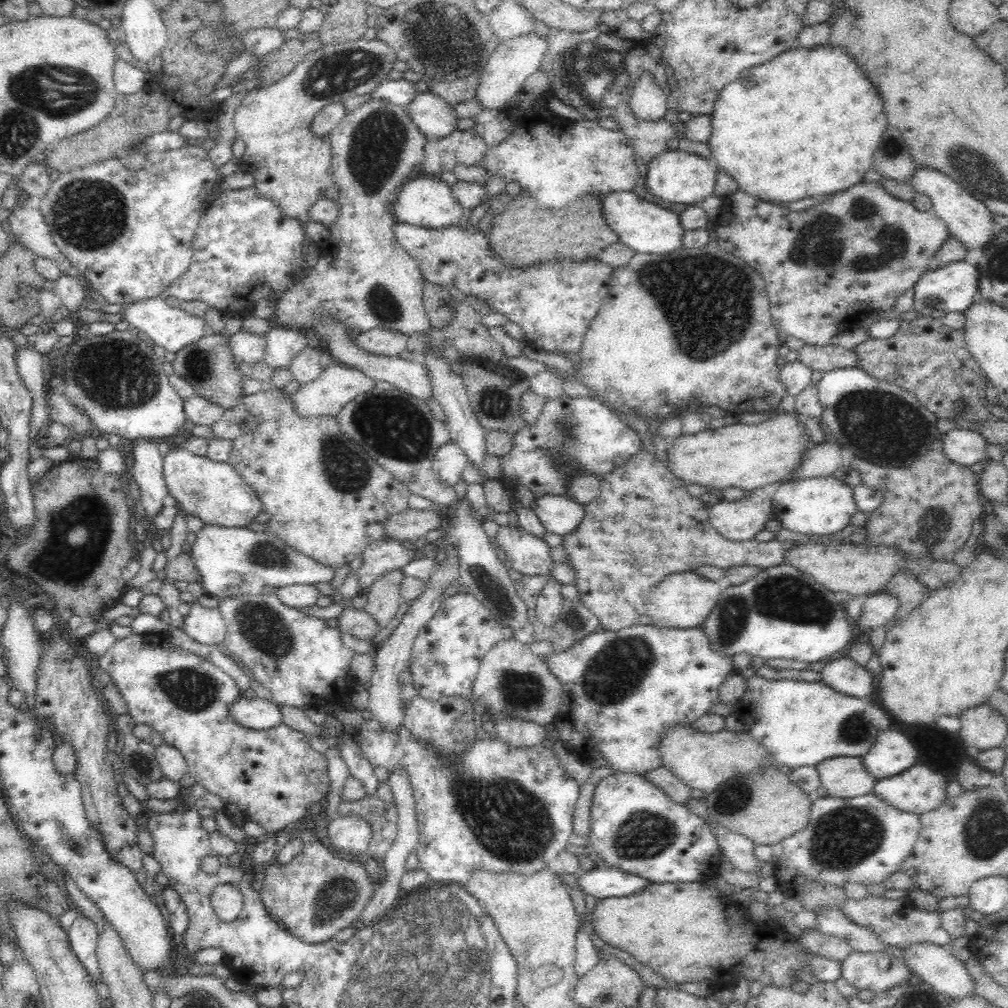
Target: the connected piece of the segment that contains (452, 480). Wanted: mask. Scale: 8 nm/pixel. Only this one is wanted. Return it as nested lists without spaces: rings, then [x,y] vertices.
[[[451,439],[436,450],[432,462],[436,477],[448,487],[454,487],[454,484],[463,480],[468,464],[466,453]]]

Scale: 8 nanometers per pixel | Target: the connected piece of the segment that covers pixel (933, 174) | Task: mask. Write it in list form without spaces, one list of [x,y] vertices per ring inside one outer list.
[[[916,166],[912,170],[908,183],[912,185],[916,194],[930,197],[933,206],[932,213],[946,223],[948,232],[962,241],[968,250],[982,249],[982,246],[986,246],[994,238],[997,227],[993,224],[992,213],[988,211],[986,205],[943,172],[929,166]]]

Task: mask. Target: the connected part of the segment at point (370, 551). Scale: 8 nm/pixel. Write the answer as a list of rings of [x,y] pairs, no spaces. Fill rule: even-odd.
[[[385,538],[370,544],[361,556],[362,565],[357,570],[358,591],[368,590],[379,576],[387,572],[401,570],[418,554],[398,541]]]

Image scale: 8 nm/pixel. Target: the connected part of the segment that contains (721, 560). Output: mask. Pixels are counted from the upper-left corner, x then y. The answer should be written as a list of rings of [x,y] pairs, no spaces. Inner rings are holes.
[[[640,450],[599,478],[600,495],[586,506],[582,523],[563,537],[561,546],[566,551],[566,563],[574,570],[573,584],[579,599],[598,617],[598,627],[604,631],[617,631],[638,625],[646,613],[651,588],[662,582],[665,576],[692,571],[704,565],[727,569],[746,564],[767,569],[780,565],[784,552],[795,546],[794,542],[775,539],[770,542],[756,542],[753,539],[736,543],[725,540],[710,525],[707,504],[693,498],[686,485],[671,474],[666,464],[652,452]]]

